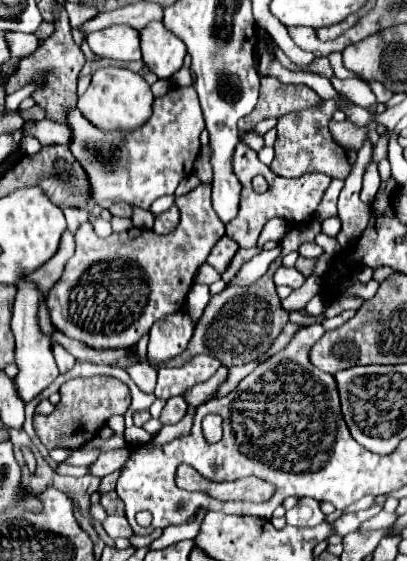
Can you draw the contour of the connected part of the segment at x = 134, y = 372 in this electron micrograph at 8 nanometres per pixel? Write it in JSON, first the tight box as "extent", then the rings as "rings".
{"extent":[124,364,156,392],"rings":[[[134,364],[130,368],[124,368],[128,376],[136,382],[136,386],[144,392],[152,392],[156,386],[156,370],[148,368],[148,364]]]}

